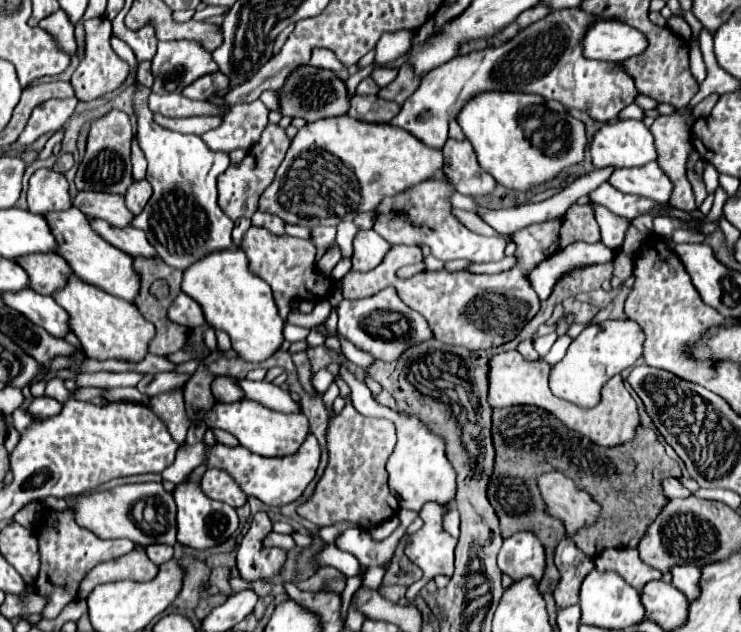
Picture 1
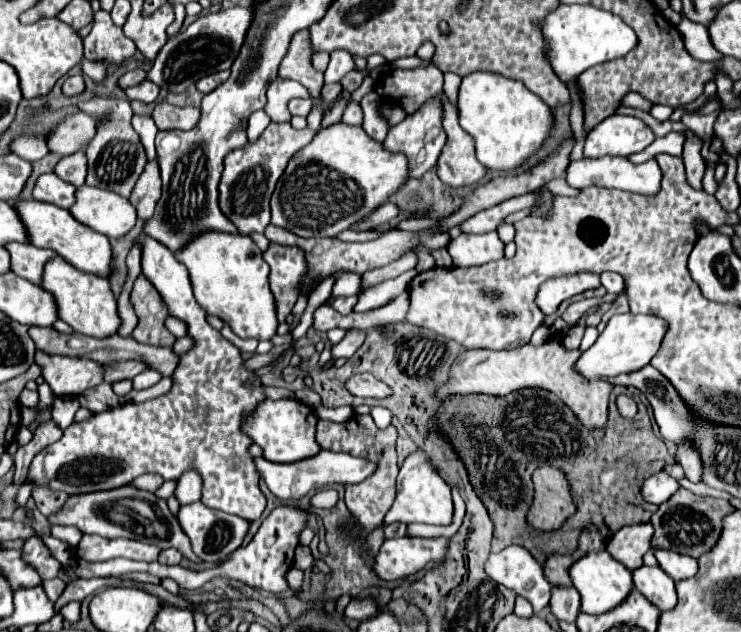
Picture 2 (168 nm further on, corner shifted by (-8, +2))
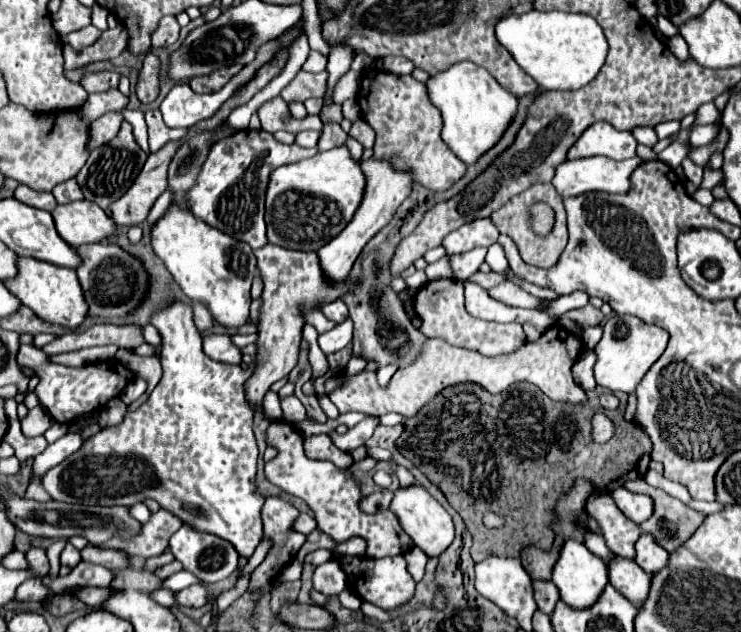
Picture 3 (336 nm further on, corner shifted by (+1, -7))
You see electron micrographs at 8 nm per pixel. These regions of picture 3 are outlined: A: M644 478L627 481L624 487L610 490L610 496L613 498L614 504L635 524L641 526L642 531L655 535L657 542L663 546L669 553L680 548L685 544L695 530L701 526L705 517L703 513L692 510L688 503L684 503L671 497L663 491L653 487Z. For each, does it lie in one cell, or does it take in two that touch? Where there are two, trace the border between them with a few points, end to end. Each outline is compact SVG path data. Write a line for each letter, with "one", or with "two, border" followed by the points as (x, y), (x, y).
A: two, border (624, 487), (637, 493), (643, 493), (652, 501), (652, 513), (640, 525)

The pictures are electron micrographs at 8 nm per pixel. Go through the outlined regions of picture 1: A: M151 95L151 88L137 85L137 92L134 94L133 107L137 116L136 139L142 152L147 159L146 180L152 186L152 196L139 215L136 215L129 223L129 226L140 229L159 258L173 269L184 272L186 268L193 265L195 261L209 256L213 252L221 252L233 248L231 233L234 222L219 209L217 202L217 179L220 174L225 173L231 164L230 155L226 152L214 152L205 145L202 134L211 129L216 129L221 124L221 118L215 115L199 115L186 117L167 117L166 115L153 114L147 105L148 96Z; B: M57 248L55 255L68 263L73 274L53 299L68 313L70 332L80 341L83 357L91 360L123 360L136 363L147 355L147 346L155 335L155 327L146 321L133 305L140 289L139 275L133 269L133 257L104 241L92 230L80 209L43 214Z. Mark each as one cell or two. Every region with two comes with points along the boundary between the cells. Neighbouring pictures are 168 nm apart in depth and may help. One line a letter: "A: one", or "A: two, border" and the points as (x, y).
A: two, border (153, 114), (152, 119), (169, 130), (175, 130), (180, 133), (190, 132), (201, 136)
B: two, border (73, 274), (75, 273), (88, 283), (132, 303)

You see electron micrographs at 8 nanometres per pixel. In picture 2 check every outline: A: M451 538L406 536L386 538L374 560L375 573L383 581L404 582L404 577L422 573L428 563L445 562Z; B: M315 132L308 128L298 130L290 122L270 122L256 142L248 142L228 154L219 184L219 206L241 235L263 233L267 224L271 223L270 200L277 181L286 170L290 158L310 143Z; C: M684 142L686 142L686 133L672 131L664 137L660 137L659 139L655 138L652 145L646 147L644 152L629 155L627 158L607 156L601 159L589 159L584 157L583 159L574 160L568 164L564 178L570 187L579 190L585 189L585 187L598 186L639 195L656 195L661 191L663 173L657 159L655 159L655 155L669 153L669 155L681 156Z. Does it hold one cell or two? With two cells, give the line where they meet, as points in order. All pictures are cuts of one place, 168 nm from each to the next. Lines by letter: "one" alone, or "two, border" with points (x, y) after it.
A: one
B: one
C: two, border (654, 156), (652, 155), (639, 163), (634, 163), (626, 158)

